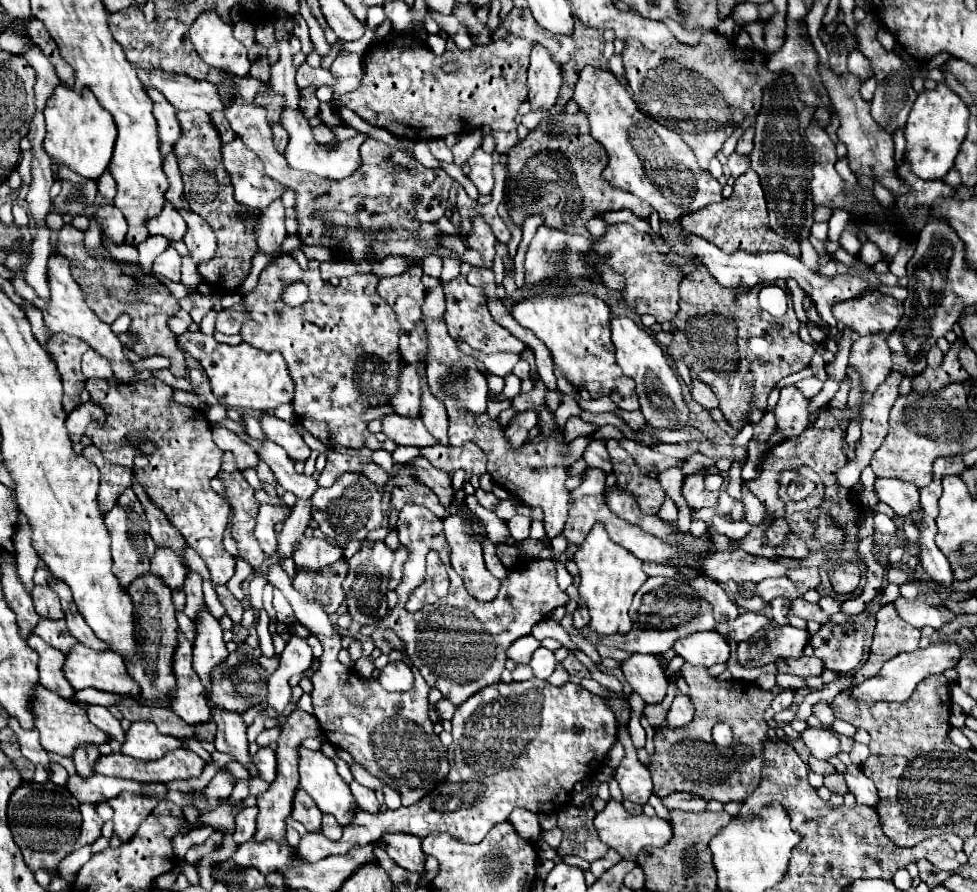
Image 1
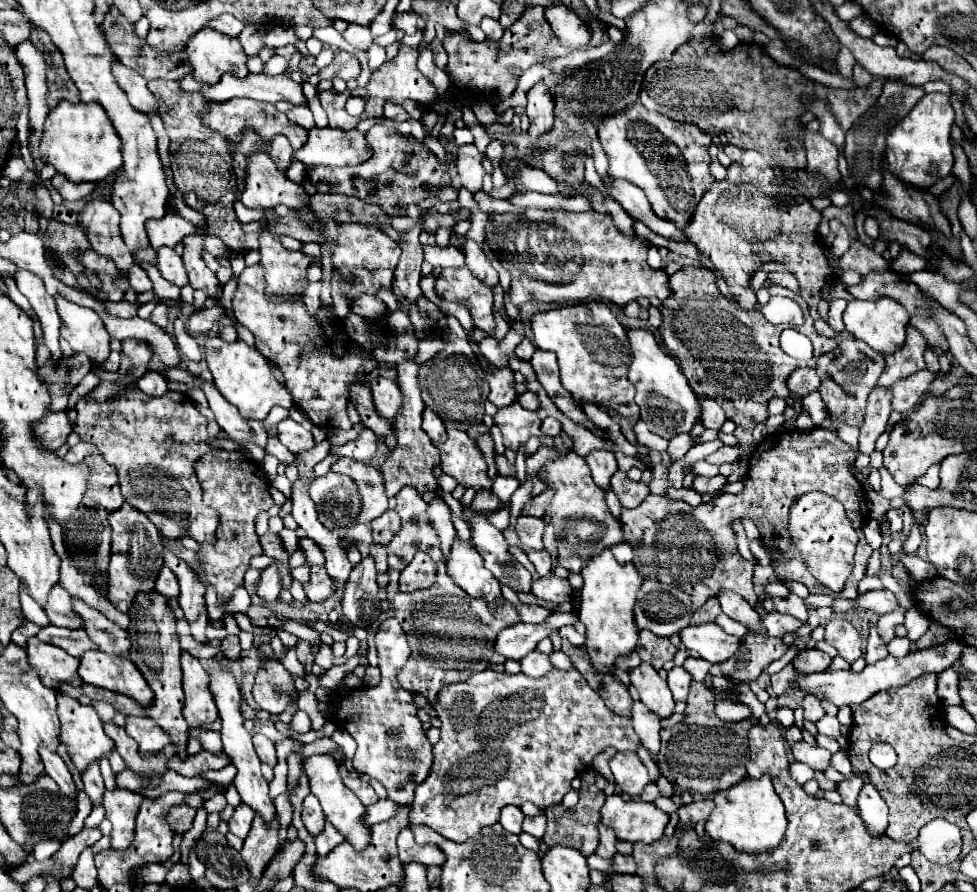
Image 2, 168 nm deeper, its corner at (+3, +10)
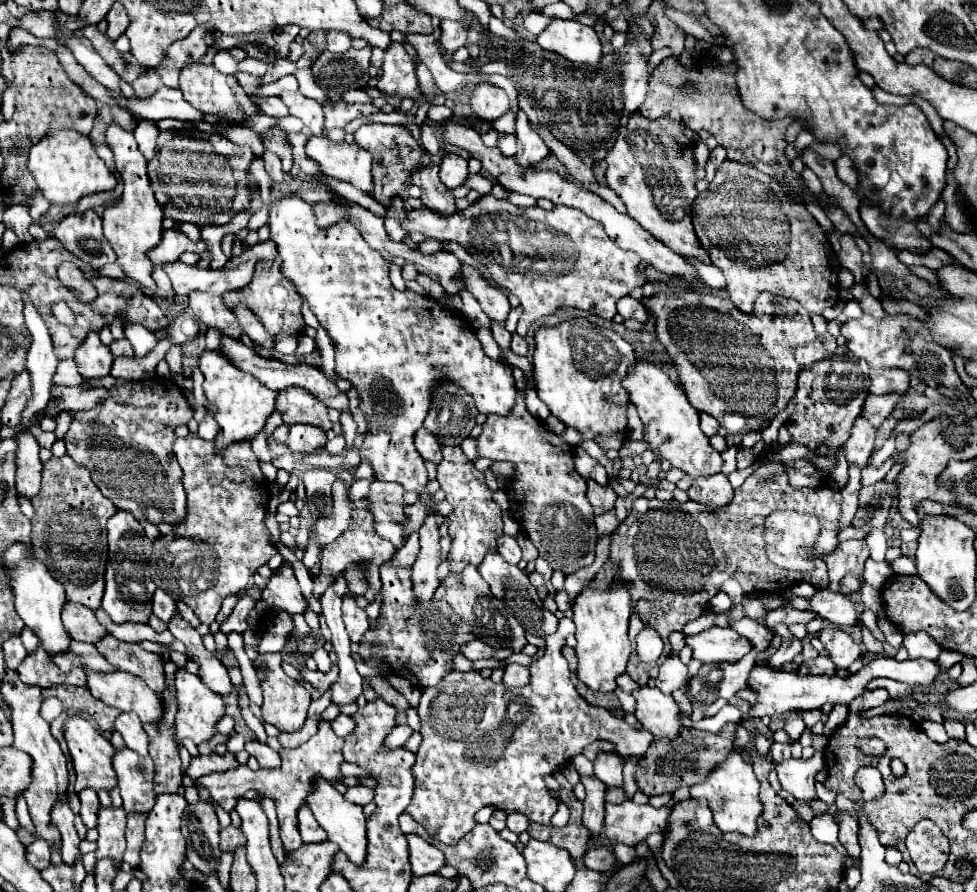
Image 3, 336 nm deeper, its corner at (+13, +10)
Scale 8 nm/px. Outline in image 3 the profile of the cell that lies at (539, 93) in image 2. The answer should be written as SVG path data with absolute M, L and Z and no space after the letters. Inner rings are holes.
M523 111L517 113L517 153L515 161L521 169L539 165L549 155L543 139L529 127L529 119Z

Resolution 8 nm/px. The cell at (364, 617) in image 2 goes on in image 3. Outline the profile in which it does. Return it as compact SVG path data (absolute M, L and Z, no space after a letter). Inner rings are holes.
M347 593L343 597L343 621L345 621L345 627L347 627L351 641L361 643L365 631L369 629L369 617L363 609L359 609L355 605L355 597L351 593Z

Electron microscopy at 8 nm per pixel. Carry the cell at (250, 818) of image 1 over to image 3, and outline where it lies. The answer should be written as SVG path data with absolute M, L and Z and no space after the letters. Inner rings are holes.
M229 825L227 829L221 829L221 843L219 843L219 849L225 853L233 853L237 847L241 847L245 843L245 835L241 829Z

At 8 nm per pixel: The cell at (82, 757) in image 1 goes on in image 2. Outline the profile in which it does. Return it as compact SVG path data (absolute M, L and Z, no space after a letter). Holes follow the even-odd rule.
M91 763L83 771L81 779L83 779L83 785L85 785L85 793L91 797L91 801L93 803L101 803L105 785L103 785L103 777L101 777L101 771L99 771L99 763Z

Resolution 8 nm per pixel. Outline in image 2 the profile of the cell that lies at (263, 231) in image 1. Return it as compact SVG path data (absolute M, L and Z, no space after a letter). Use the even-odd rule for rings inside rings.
M263 229L261 231L261 265L265 267L267 295L299 295L305 291L303 277L311 263L311 257L301 251L289 251L283 247L281 237Z

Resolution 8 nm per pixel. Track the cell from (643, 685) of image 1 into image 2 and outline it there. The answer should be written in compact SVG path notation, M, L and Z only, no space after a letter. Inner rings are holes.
M641 661L639 667L629 669L629 677L631 677L631 685L639 691L639 699L647 705L647 709L651 709L663 719L673 715L675 701L671 697L667 681L659 677L653 665Z

